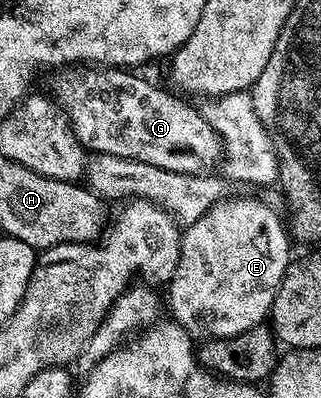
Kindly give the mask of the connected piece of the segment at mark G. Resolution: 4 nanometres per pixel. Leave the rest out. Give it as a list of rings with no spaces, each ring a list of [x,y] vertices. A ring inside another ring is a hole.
[[[69,66],[63,70],[57,71],[56,76],[52,80],[52,92],[50,91],[51,99],[55,100],[57,106],[63,110],[68,121],[72,123],[74,134],[80,139],[80,143],[84,145],[85,149],[92,154],[110,154],[118,158],[130,158],[138,162],[146,162],[150,166],[158,166],[162,170],[174,170],[178,174],[190,174],[191,176],[198,176],[201,174],[208,174],[213,171],[212,167],[219,165],[222,160],[222,145],[220,142],[220,135],[210,126],[210,122],[206,122],[203,115],[199,111],[196,112],[190,105],[176,97],[171,96],[164,88],[159,88],[156,84],[151,84],[144,76],[136,76],[135,71],[127,68],[110,68],[107,66]]]

